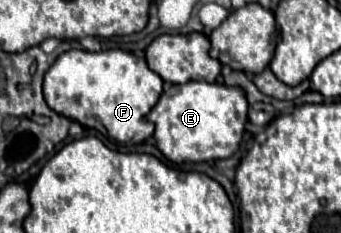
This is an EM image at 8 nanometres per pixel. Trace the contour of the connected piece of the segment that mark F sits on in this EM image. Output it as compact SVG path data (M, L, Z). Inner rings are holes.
M72 49L62 53L44 75L44 99L52 111L70 119L86 121L88 115L98 119L108 135L116 141L142 143L154 133L154 125L148 121L150 109L156 105L162 93L162 79L156 75L144 59L122 49L110 49L90 53Z

